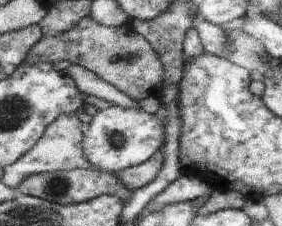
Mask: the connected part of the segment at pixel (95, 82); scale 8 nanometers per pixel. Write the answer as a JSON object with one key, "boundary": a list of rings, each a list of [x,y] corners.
{"boundary":[[[71,65],[64,70],[75,82],[75,86],[85,95],[96,96],[122,108],[140,108],[137,103],[130,99],[125,93],[121,93],[117,87],[113,87],[107,81],[97,77],[93,71],[81,67],[81,65]]]}

